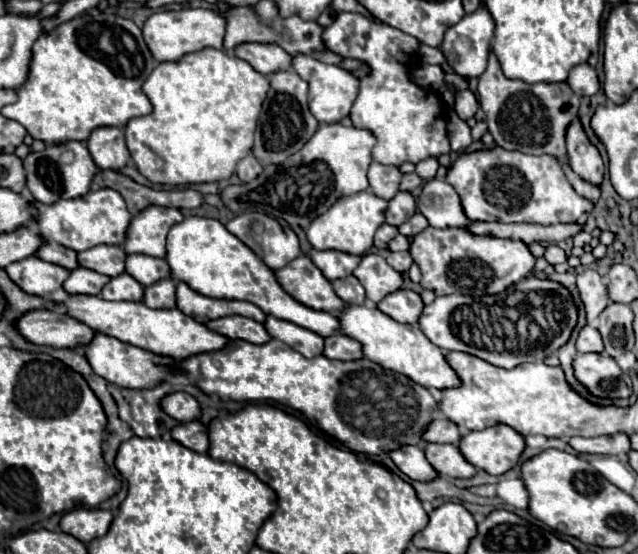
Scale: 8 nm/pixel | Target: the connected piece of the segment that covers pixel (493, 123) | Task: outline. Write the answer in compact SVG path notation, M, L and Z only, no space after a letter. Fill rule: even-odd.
M490 50L488 68L478 78L478 100L486 114L486 124L490 134L494 136L494 142L506 150L520 150L526 154L552 154L556 156L566 170L566 176L574 190L588 198L598 200L600 198L600 186L586 184L576 172L570 170L566 160L566 148L562 146L562 138L566 132L566 126L576 118L580 98L572 92L572 88L566 82L538 82L538 84L526 84L522 80L510 80L502 74L500 64L494 56L494 50Z

